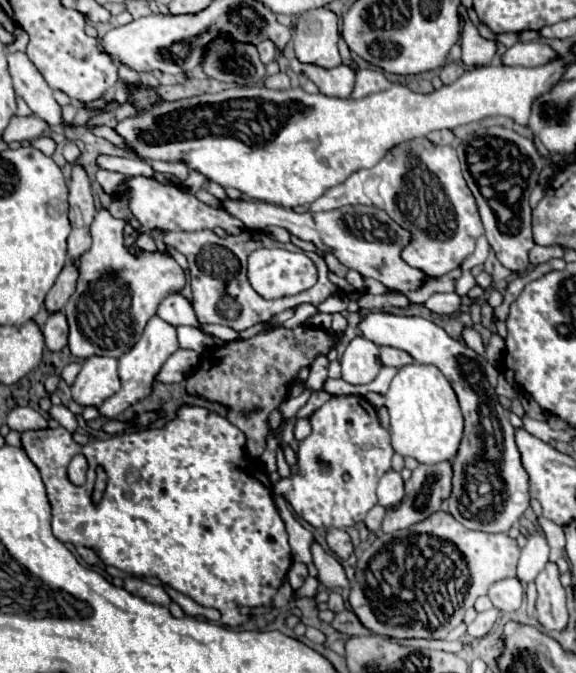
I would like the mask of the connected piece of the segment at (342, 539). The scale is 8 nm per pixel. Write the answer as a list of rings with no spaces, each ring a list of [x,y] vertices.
[[[331,529],[327,533],[327,547],[339,557],[339,559],[349,559],[349,555],[353,553],[353,545],[351,539],[345,531],[341,529]]]

